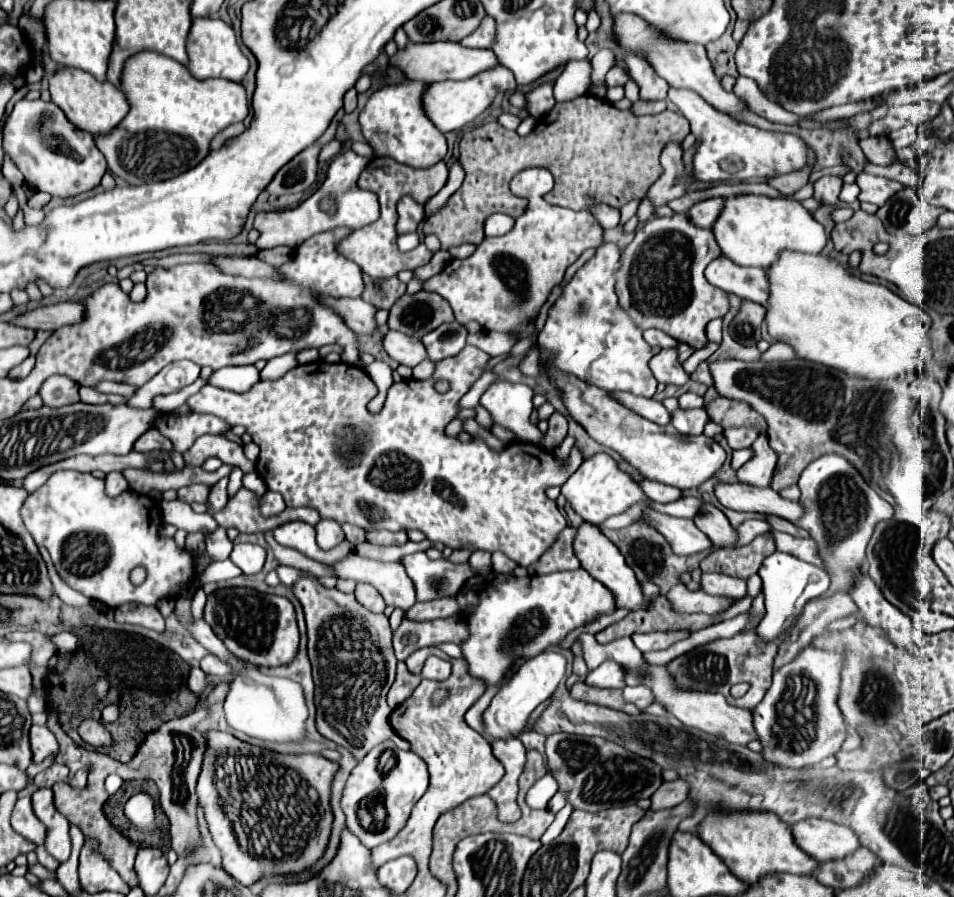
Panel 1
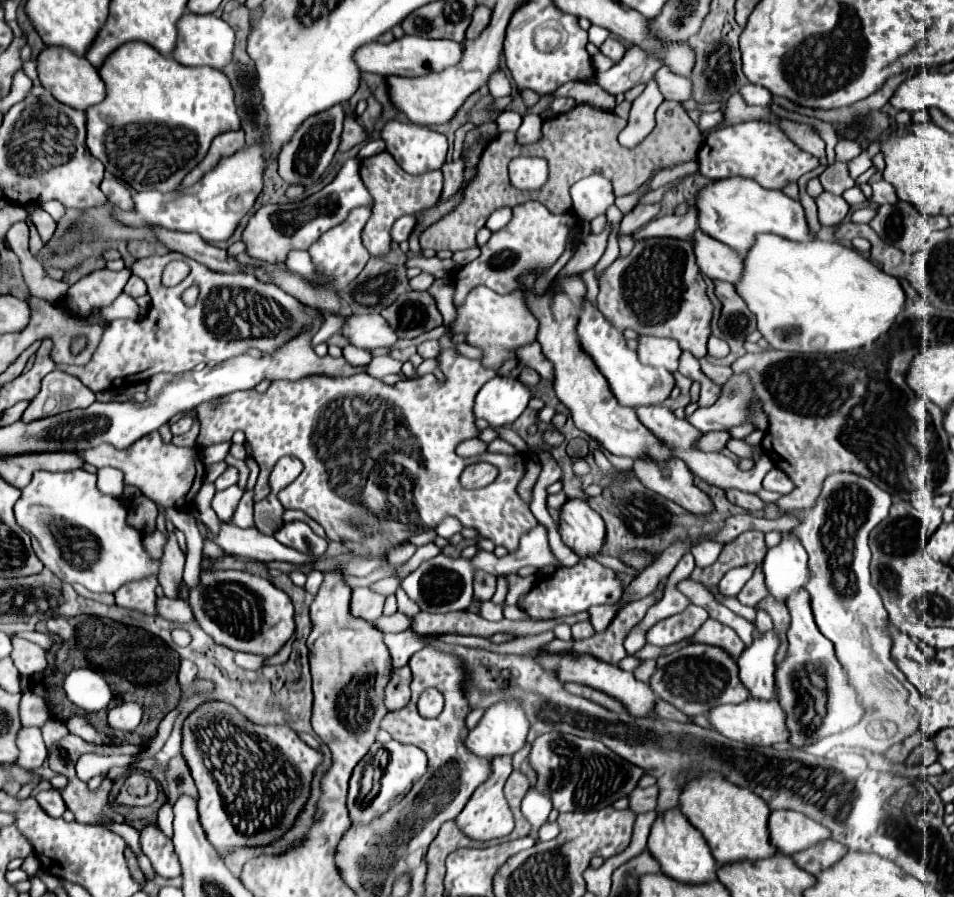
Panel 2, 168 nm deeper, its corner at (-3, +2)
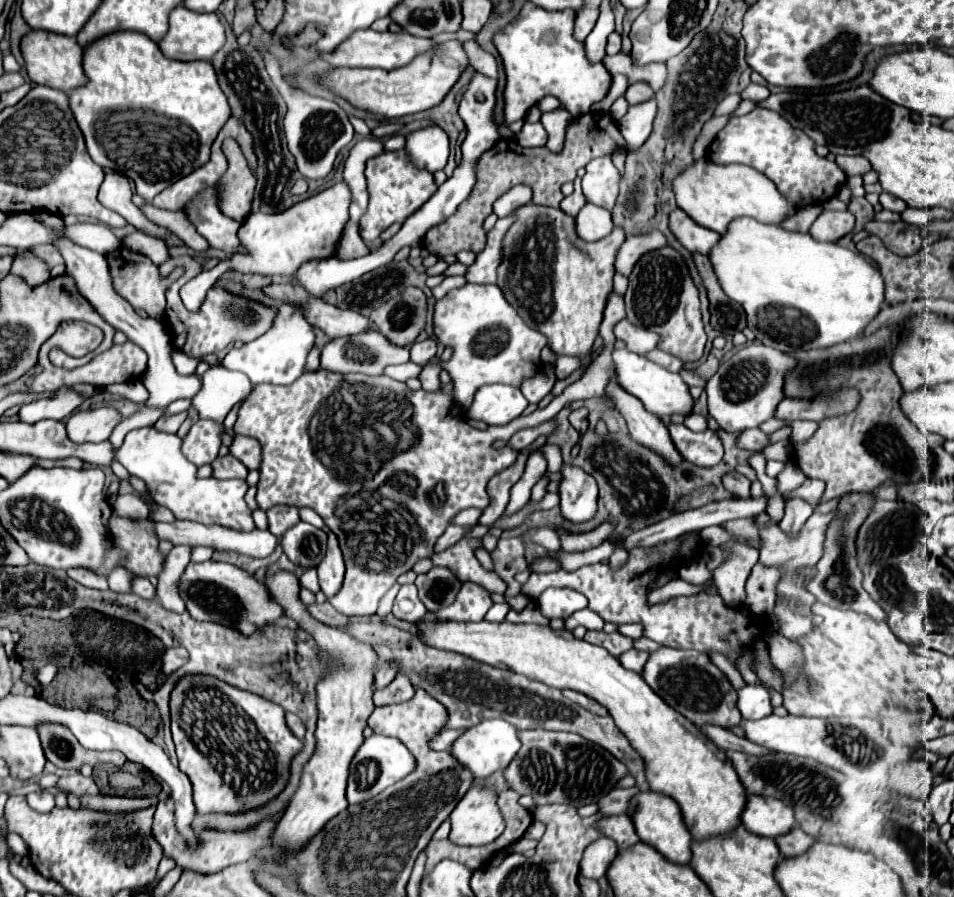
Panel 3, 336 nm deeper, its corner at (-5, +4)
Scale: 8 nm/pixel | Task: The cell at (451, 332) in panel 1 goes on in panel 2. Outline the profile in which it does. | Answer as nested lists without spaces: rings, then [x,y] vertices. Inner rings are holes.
[[[424,340],[418,346],[418,354],[422,358],[436,358],[440,354],[440,342],[438,340]]]

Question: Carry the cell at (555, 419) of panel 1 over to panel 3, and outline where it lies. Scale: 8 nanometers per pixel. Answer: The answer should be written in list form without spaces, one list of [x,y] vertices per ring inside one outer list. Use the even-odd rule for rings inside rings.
[[[578,408],[570,414],[570,424],[578,430],[580,434],[584,434],[588,430],[588,410],[586,408]]]

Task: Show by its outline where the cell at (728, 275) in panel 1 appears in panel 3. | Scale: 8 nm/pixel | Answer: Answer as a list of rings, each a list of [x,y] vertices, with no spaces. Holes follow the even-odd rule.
[[[676,208],[670,214],[670,230],[672,234],[678,238],[678,242],[690,250],[696,252],[700,250],[700,254],[708,254],[708,250],[718,242],[720,234],[716,234],[714,230],[708,230],[700,224],[696,224],[684,210]]]

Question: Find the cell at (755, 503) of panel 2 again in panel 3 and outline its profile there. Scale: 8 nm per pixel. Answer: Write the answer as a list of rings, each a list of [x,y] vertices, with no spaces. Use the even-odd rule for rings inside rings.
[[[730,470],[722,476],[722,484],[728,492],[738,494],[740,498],[748,498],[750,496],[750,480],[742,474],[738,474],[736,470]]]

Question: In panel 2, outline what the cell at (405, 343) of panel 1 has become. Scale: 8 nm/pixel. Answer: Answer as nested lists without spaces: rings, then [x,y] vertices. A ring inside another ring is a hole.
[[[380,314],[350,316],[342,332],[356,348],[388,348],[400,340]]]

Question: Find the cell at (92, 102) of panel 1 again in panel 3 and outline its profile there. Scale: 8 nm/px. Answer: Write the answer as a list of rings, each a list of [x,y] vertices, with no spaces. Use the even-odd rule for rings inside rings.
[[[30,30],[20,40],[20,50],[26,62],[26,72],[34,84],[70,92],[76,86],[82,86],[86,82],[86,76],[82,70],[82,48],[76,42],[76,38],[64,38],[62,34],[52,34],[48,30]]]

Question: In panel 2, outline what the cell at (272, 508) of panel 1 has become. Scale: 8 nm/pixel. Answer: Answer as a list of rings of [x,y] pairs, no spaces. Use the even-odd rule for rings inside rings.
[[[274,492],[254,504],[254,522],[256,528],[264,534],[274,534],[282,526],[282,514],[284,514],[284,506],[280,504]]]

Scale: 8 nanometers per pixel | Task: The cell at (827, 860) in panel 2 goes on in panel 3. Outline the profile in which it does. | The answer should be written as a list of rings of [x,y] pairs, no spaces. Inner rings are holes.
[[[792,828],[784,836],[774,838],[774,842],[776,842],[776,846],[780,848],[780,852],[784,856],[798,856],[804,850],[808,850],[808,846],[812,846],[816,840],[812,836],[808,836],[808,834],[804,834],[800,828]]]

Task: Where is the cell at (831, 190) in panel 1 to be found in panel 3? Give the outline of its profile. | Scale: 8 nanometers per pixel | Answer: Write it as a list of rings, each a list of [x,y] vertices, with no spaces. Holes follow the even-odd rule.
[[[824,210],[812,224],[810,234],[818,242],[838,242],[852,230],[854,230],[854,216],[848,210],[844,212]]]

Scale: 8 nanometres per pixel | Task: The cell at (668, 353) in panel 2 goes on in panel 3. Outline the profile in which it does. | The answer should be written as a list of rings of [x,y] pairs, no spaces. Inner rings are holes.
[[[626,318],[616,322],[614,336],[618,340],[622,340],[626,344],[626,348],[636,352],[636,354],[646,354],[646,352],[654,350],[658,346],[658,342],[660,342],[658,334],[654,334],[650,330],[644,330],[644,328],[638,328],[632,322],[628,322]]]

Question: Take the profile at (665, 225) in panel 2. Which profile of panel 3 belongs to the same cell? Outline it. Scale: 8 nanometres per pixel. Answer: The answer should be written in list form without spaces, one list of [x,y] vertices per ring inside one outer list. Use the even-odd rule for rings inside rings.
[[[652,230],[652,234],[646,234],[646,236],[626,238],[624,244],[620,246],[620,250],[616,252],[616,260],[614,260],[616,272],[622,276],[628,276],[634,268],[634,262],[640,260],[640,256],[644,256],[646,252],[652,252],[656,248],[662,248],[664,244],[666,244],[666,238],[658,230]]]

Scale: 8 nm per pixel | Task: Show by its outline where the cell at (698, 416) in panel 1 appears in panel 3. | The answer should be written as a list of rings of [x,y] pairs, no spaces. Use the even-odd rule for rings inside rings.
[[[750,344],[732,354],[728,360],[720,362],[716,374],[706,382],[706,394],[708,394],[708,412],[710,416],[722,426],[726,432],[742,432],[748,428],[756,428],[762,422],[770,420],[776,412],[776,406],[784,400],[784,382],[788,372],[796,368],[798,360],[764,344]]]

